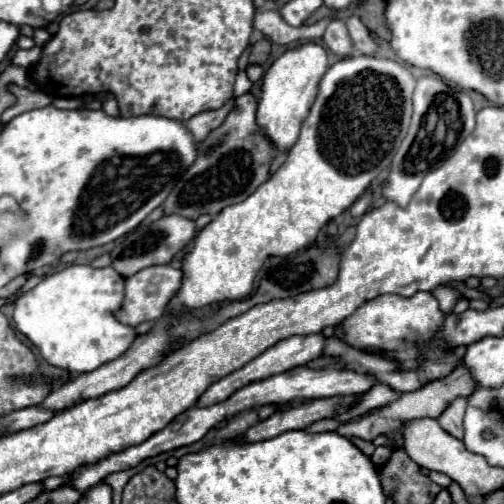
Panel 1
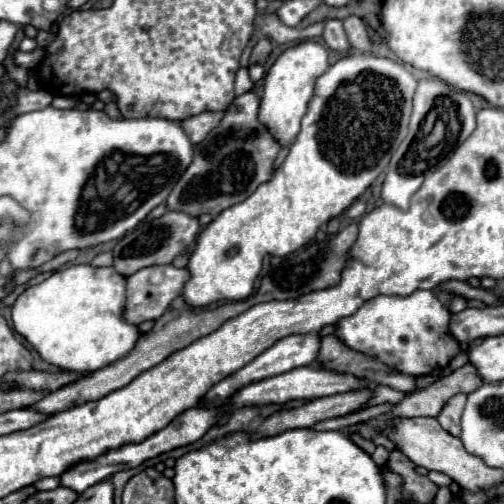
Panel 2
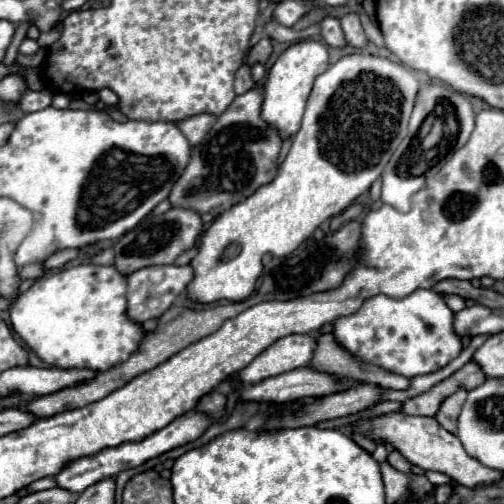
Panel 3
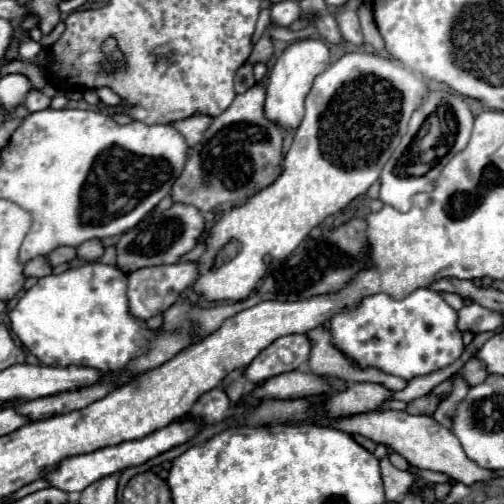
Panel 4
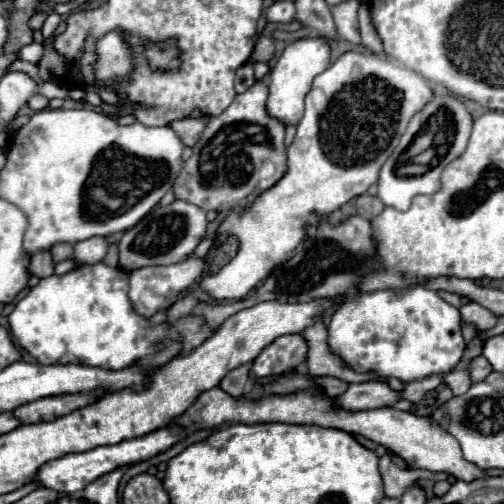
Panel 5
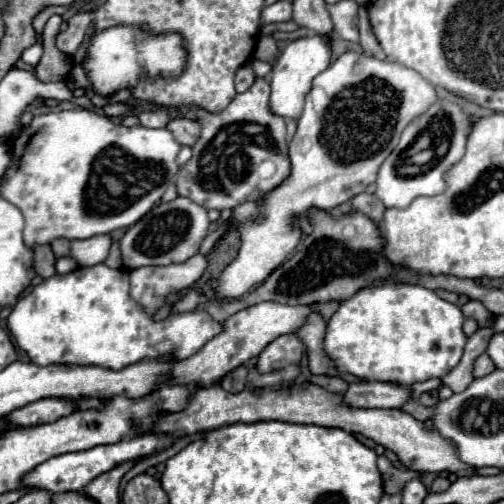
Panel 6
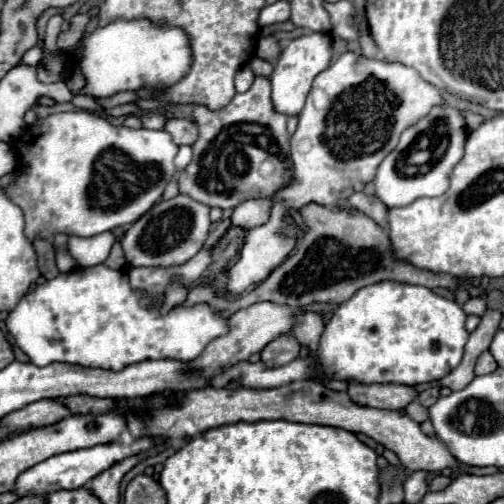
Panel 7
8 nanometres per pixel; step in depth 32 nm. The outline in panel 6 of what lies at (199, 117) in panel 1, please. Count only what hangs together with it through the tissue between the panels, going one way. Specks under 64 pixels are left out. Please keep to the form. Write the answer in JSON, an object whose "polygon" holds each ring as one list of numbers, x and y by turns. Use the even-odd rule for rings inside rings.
{"polygon":[[174,118,168,122,166,126,178,144,186,144,192,146,200,134,200,124,196,124,196,120,188,120,188,118]]}

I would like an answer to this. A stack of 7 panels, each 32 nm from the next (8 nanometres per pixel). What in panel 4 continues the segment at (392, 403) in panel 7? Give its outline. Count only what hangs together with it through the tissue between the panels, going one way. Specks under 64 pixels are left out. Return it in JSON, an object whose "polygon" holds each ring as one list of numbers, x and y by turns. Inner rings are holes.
{"polygon":[[350,384,348,390,330,396,324,400,324,414,344,416,344,414,360,414,380,408,384,402,392,400,392,392,382,384]]}

